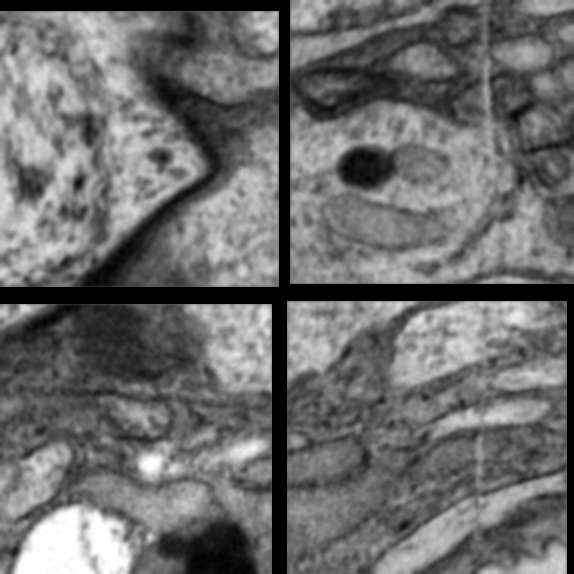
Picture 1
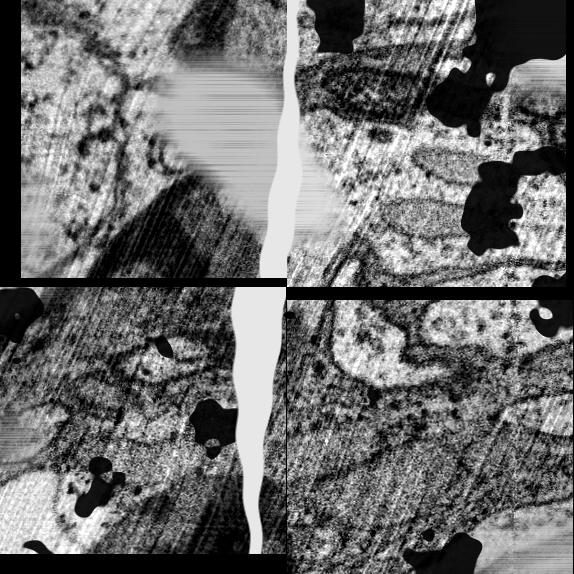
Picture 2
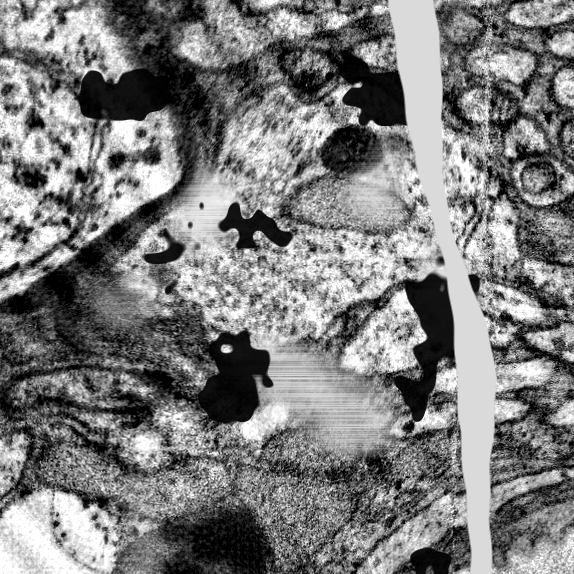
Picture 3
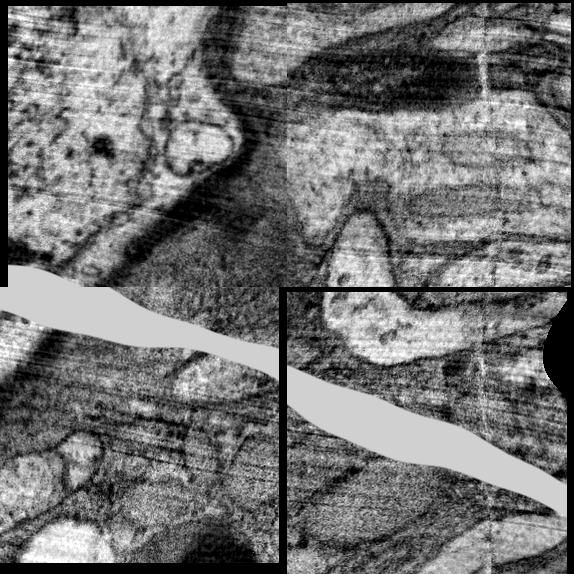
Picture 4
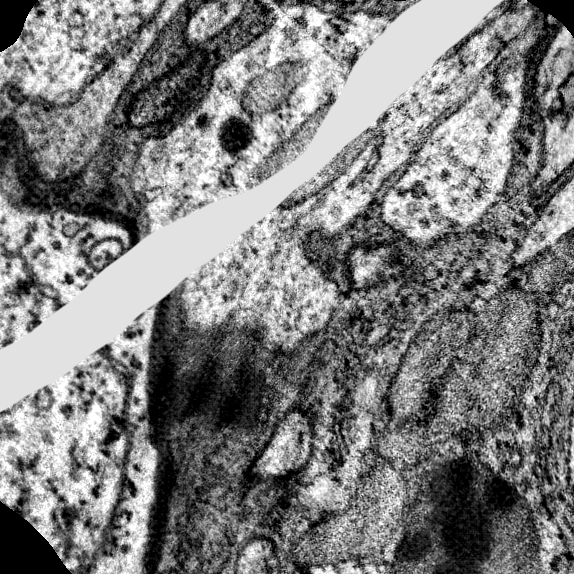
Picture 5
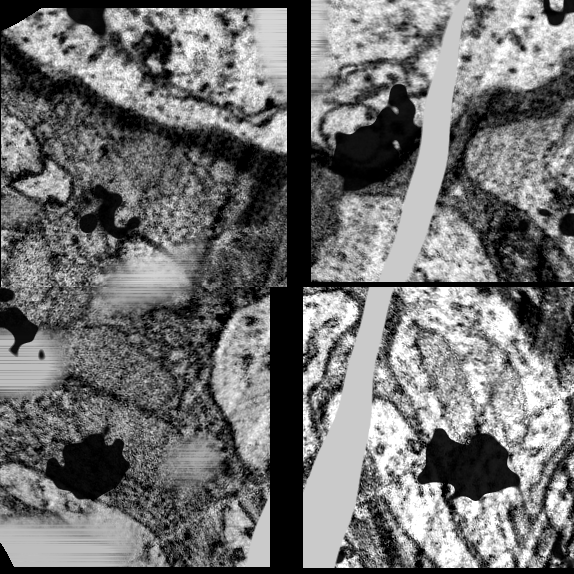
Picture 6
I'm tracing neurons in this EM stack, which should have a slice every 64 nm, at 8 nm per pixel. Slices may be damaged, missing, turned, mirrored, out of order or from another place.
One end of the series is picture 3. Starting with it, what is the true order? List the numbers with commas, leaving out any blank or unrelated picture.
3, 1, 5, 2, 6, 4

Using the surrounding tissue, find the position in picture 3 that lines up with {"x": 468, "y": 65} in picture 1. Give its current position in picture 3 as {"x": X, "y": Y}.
{"x": 473, "y": 65}

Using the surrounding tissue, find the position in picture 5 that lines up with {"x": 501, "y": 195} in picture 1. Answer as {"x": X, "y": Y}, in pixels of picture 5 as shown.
{"x": 333, "y": 51}

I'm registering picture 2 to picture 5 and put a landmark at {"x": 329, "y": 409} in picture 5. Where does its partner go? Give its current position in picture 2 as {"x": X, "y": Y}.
{"x": 198, "y": 373}

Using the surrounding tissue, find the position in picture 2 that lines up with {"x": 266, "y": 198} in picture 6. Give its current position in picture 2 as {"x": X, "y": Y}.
{"x": 198, "y": 225}

